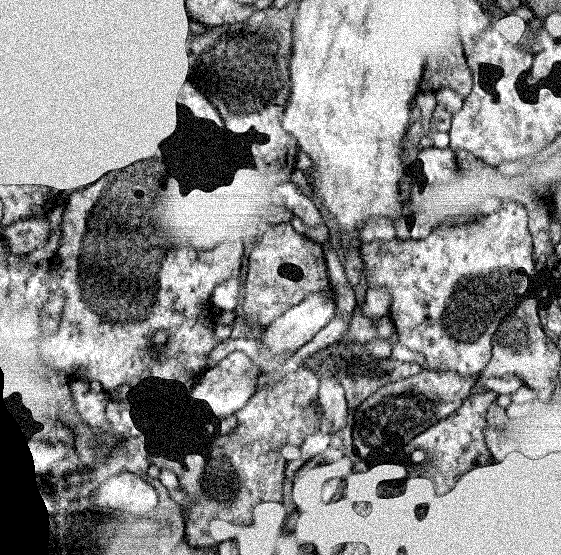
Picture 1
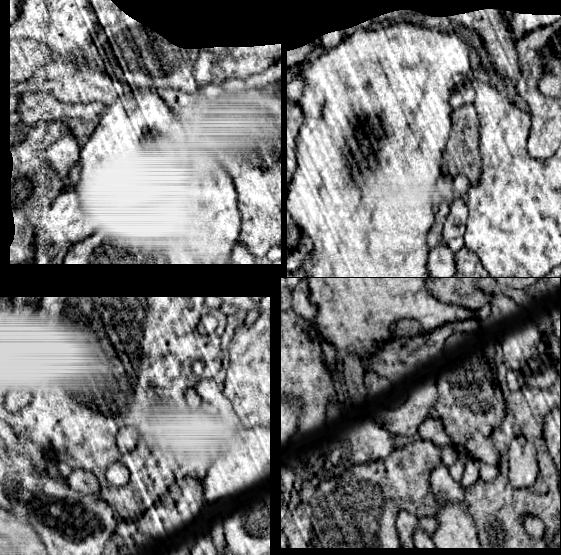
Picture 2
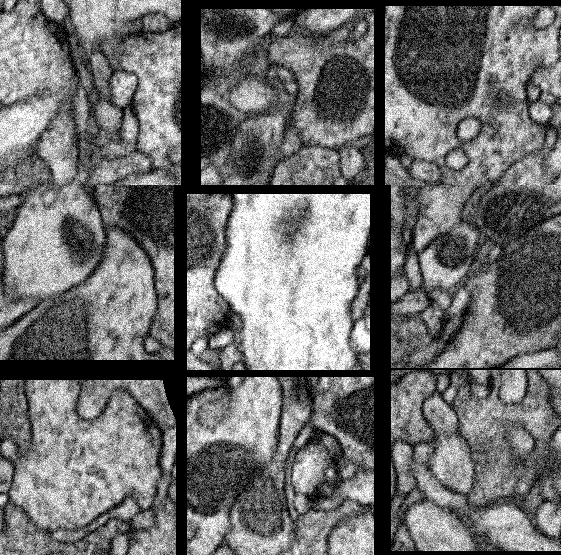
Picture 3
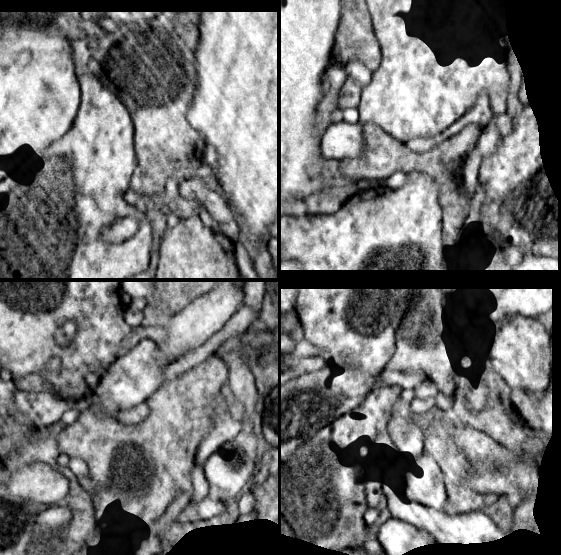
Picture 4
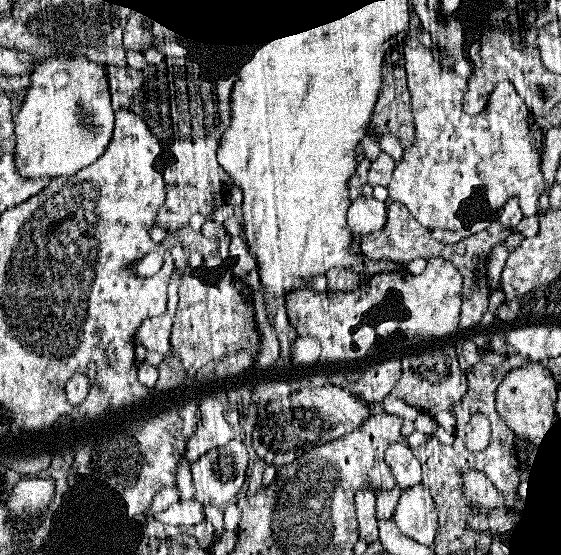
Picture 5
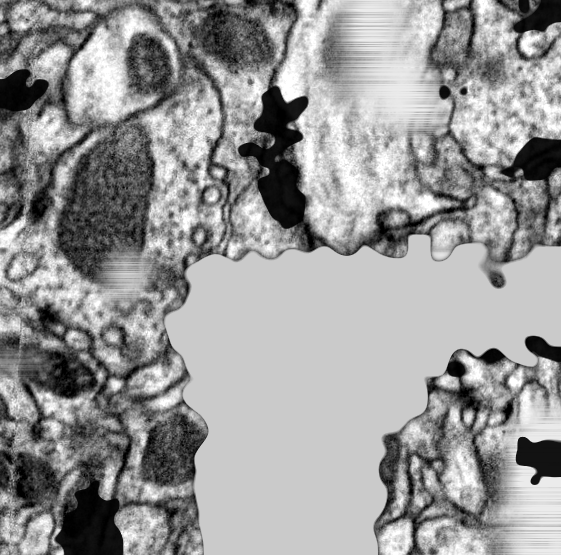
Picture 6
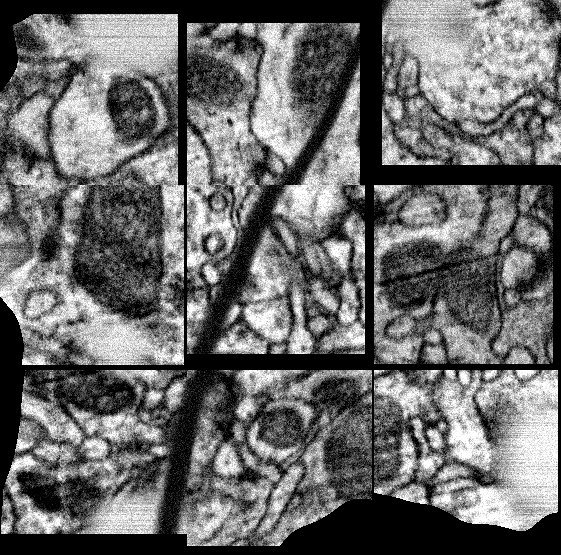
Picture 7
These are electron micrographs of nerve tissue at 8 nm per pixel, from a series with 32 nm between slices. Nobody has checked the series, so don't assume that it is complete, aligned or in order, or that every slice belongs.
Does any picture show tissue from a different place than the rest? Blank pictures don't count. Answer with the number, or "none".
none

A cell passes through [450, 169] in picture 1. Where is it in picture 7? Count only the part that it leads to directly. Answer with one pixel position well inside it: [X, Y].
[395, 108]

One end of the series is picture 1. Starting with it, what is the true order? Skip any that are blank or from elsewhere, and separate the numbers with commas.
1, 4, 5, 3, 2, 6, 7

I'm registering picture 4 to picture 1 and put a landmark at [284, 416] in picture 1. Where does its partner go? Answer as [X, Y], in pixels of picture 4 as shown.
[195, 404]

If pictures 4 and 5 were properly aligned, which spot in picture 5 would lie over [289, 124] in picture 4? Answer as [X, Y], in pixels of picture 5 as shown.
[317, 193]

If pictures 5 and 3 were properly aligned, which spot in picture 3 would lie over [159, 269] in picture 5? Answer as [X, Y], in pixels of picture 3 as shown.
[550, 21]

